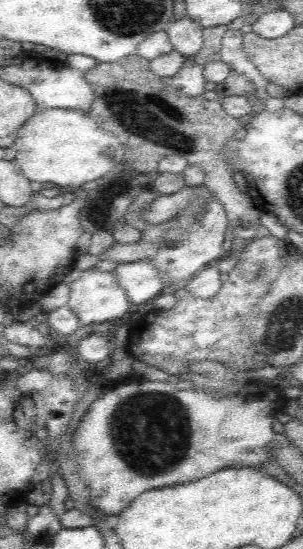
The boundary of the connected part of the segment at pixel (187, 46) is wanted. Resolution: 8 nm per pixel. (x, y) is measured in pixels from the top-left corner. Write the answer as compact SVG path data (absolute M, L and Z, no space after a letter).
M183 16L173 21L167 28L167 35L173 49L184 57L190 57L201 51L204 44L203 28L197 21Z

